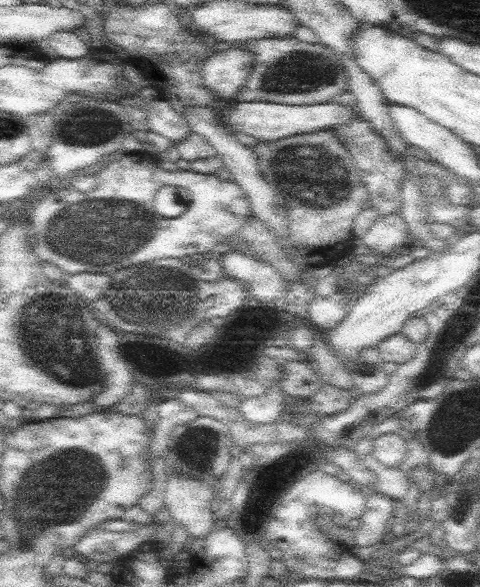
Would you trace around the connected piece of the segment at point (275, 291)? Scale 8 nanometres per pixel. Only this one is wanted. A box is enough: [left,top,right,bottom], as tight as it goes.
[221,252,286,302]

